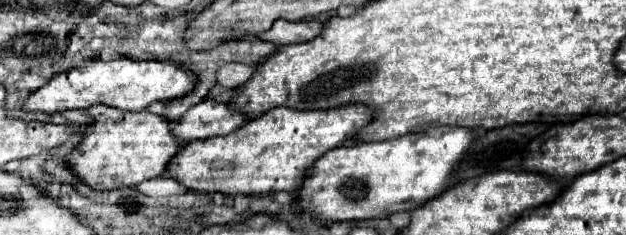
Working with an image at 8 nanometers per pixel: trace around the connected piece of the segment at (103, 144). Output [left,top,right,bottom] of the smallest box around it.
[67,106,181,190]

